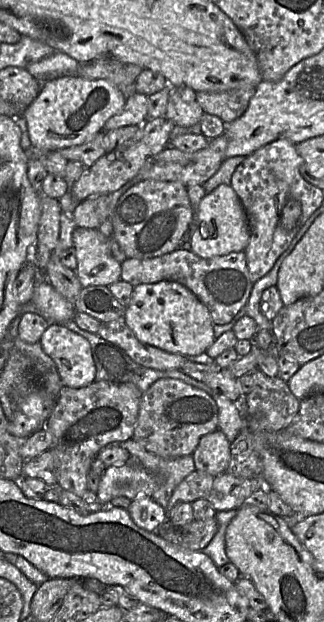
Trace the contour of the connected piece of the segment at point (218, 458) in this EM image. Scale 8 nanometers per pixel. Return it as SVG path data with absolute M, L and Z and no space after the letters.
M219 429L204 435L192 454L196 469L214 477L225 473L231 459L230 445Z

